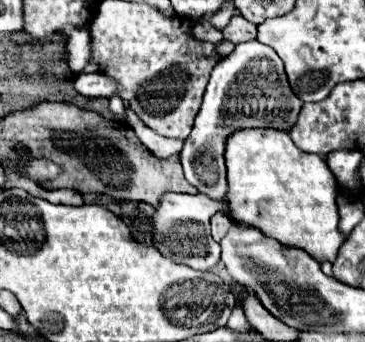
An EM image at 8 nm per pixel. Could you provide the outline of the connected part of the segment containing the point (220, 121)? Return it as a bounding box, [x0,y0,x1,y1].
[179,41,303,201]

